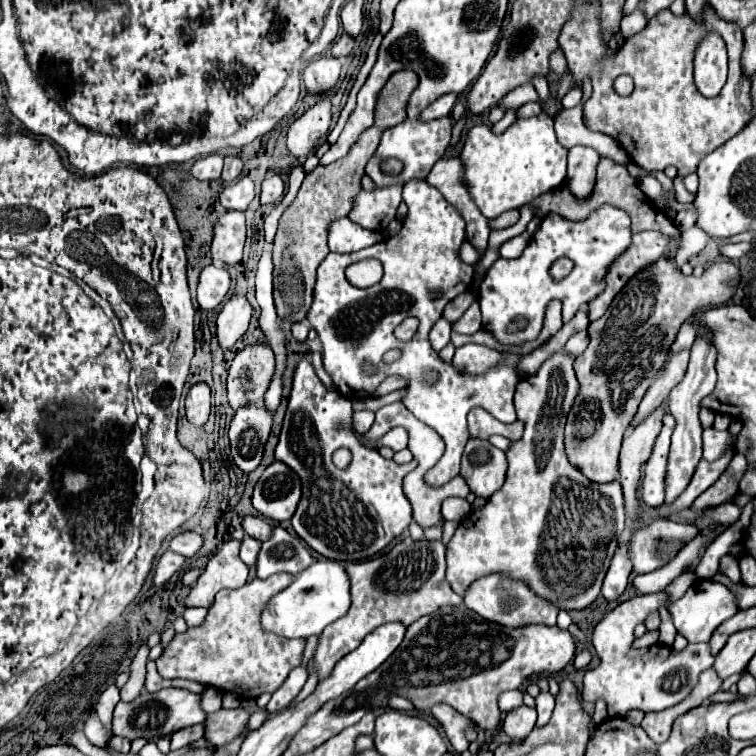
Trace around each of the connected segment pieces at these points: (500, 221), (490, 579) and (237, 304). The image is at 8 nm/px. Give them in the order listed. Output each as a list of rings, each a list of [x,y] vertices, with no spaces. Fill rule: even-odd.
[[[519,210],[505,212],[497,220],[491,220],[491,228],[493,230],[501,230],[501,228],[507,228],[507,226],[513,226],[517,220],[519,220]]]
[[[485,576],[473,582],[465,594],[465,606],[477,612],[485,620],[511,628],[521,628],[529,624],[545,624],[545,626],[557,624],[557,608],[553,608],[553,604],[545,604],[545,600],[537,600],[537,596],[533,596],[533,592],[525,588],[523,582],[509,580],[505,576]]]
[[[231,296],[217,318],[217,338],[221,348],[231,348],[247,330],[253,308],[245,296]]]

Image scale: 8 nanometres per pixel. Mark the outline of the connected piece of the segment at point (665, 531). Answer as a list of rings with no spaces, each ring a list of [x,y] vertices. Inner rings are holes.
[[[651,520],[645,526],[633,530],[633,534],[627,540],[633,572],[647,574],[661,566],[653,554],[657,542],[671,538],[681,538],[689,542],[695,538],[695,534],[699,534],[699,530],[693,524],[677,524],[673,520]]]

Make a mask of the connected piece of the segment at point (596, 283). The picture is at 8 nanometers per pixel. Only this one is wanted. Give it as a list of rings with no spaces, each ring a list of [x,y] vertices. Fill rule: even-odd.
[[[613,206],[599,208],[585,222],[571,222],[559,214],[547,214],[519,258],[499,258],[487,270],[479,292],[483,328],[489,330],[501,344],[521,344],[533,340],[541,332],[545,306],[553,298],[559,298],[563,302],[563,320],[569,320],[569,316],[573,316],[583,304],[593,300],[593,296],[605,288],[605,268],[609,268],[609,264],[631,244],[629,224],[629,216]],[[561,256],[573,260],[575,268],[561,282],[555,282],[549,276],[549,266]],[[517,316],[525,320],[525,326],[523,330],[509,332],[507,326]]]

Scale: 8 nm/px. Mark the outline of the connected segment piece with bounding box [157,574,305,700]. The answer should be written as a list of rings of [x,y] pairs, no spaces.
[[[273,574],[267,580],[253,580],[237,590],[221,590],[215,604],[201,626],[175,634],[165,652],[157,658],[157,672],[161,678],[187,678],[219,692],[237,692],[239,698],[251,700],[263,692],[275,692],[287,674],[299,666],[305,640],[285,640],[261,630],[259,616],[265,602],[287,588],[293,576]]]

